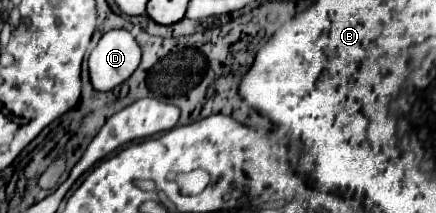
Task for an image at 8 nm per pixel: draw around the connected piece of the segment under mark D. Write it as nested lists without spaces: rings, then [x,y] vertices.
[[[128,30],[106,32],[90,54],[90,80],[100,92],[122,84],[140,64],[140,46]]]

